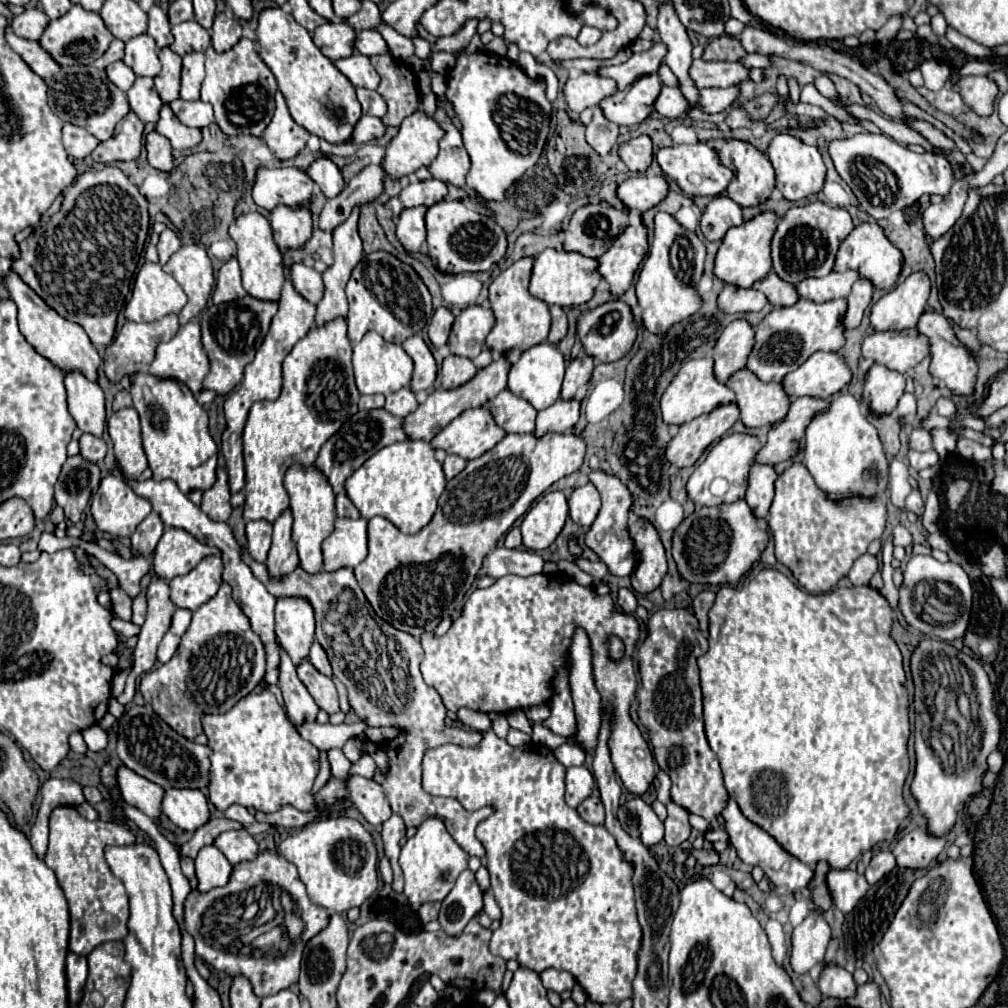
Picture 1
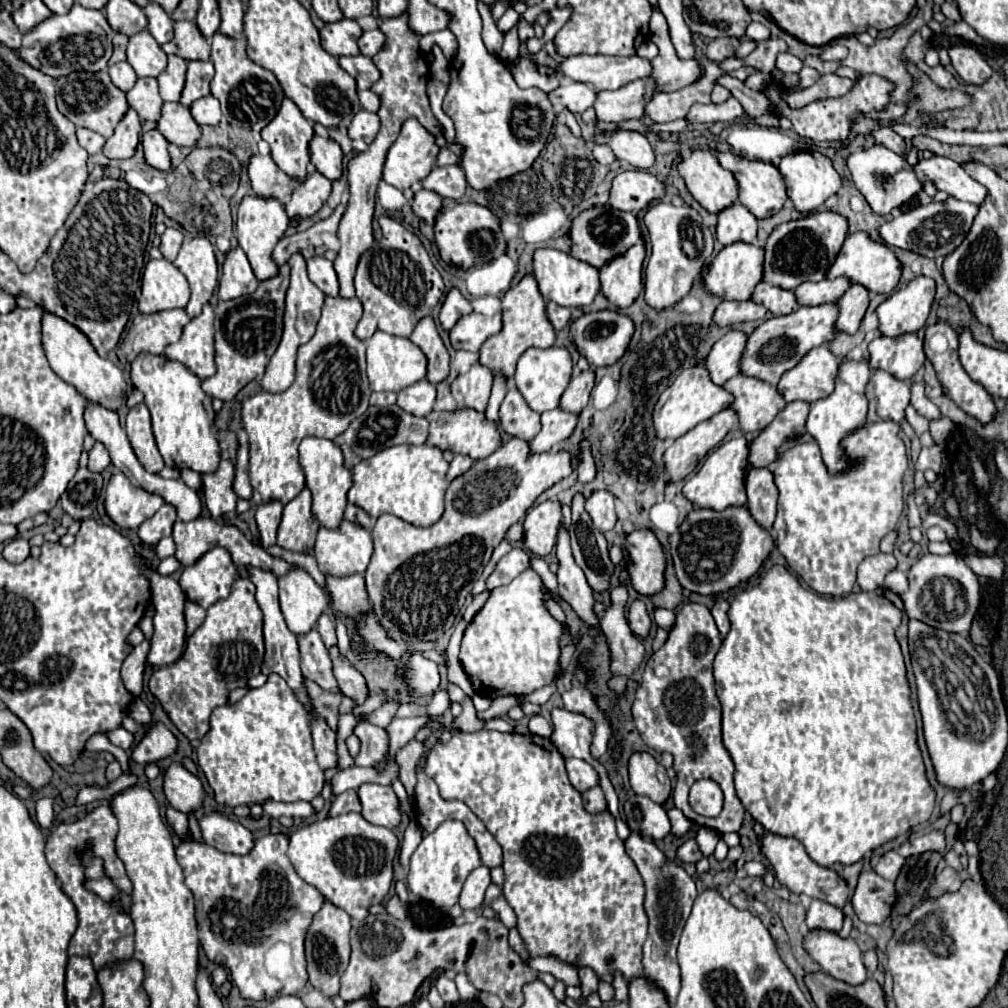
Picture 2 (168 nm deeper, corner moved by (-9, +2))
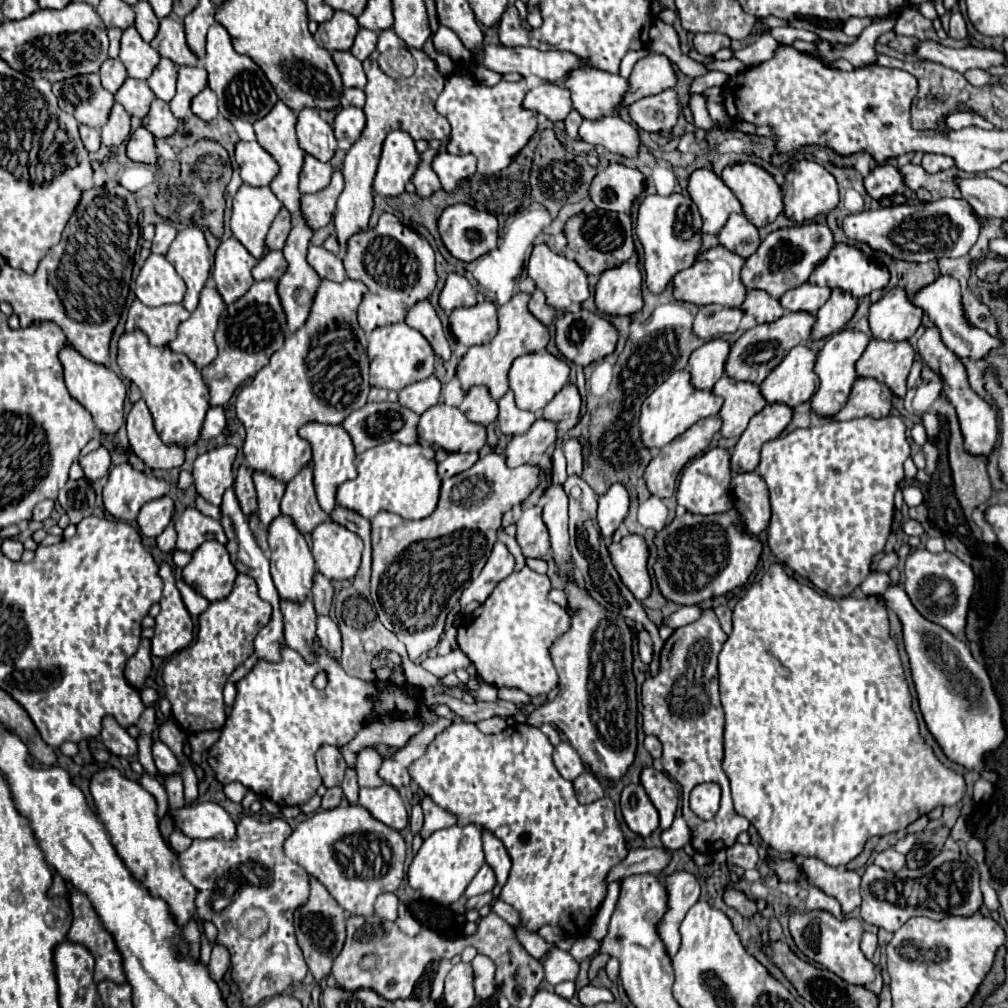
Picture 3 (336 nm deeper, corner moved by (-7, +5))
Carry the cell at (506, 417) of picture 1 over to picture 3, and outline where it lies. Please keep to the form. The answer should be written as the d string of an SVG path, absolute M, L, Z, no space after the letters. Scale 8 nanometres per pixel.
M507 391L501 399L499 399L499 429L501 433L513 437L519 433L525 433L533 423L535 423L537 415L533 415L531 411L523 411L515 405L513 399L513 391Z

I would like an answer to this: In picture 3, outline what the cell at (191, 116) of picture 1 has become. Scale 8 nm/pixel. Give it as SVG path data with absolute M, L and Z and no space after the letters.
M205 87L205 89L191 101L191 111L193 111L197 117L205 119L205 121L215 119L215 115L217 115L217 95L215 95L209 87Z

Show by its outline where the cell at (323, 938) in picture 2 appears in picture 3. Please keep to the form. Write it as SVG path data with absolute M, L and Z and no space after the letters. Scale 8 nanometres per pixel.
M309 877L309 885L311 885L311 893L305 905L301 905L295 913L295 935L299 941L299 947L305 955L305 961L309 965L309 971L313 973L315 981L325 979L331 973L331 965L335 955L339 955L339 951L343 949L343 941L345 941L345 911L337 905L337 901L329 895L329 891L323 887L323 883L319 883L315 877Z

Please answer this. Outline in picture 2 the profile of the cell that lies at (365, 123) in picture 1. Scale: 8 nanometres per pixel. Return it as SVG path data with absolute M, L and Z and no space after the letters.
M361 110L355 114L351 126L349 126L349 138L352 143L354 140L363 140L368 145L373 142L373 138L377 136L381 128L381 122L379 122L379 116L373 114L373 112L367 112L367 110Z

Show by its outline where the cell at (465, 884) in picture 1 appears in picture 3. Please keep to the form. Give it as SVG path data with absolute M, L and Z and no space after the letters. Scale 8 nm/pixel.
M483 865L479 869L479 873L475 875L475 879L469 883L469 887L465 889L465 897L475 897L475 895L481 895L481 893L487 893L487 891L493 891L495 887L495 873L489 865Z

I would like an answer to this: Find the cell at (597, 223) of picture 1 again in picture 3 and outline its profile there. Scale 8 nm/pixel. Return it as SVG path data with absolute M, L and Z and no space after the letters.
M595 211L591 215L579 213L567 221L565 237L569 255L577 261L577 265L583 271L589 271L589 275L601 275L607 269L619 267L625 261L629 261L629 257L635 253L633 225L627 213L607 213L607 211Z

